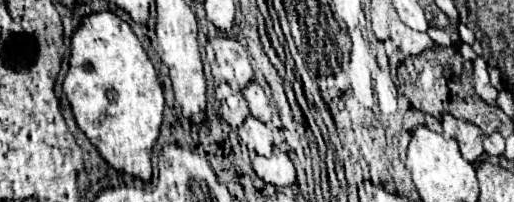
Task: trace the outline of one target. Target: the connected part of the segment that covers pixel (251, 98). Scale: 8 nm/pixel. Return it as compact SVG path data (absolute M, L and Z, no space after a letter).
M249 82L249 86L245 86L243 90L243 96L249 104L249 110L251 114L261 120L261 122L269 122L271 120L271 106L269 106L269 100L263 92L263 88L257 84L257 82Z

